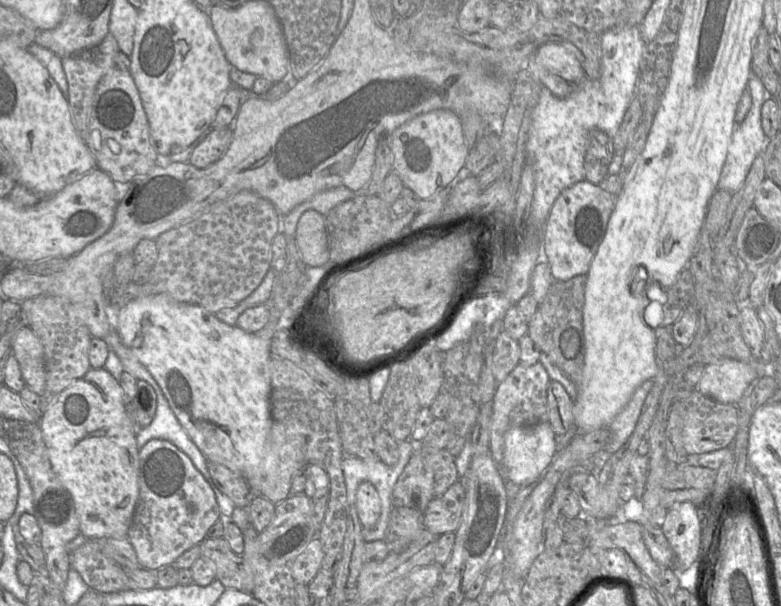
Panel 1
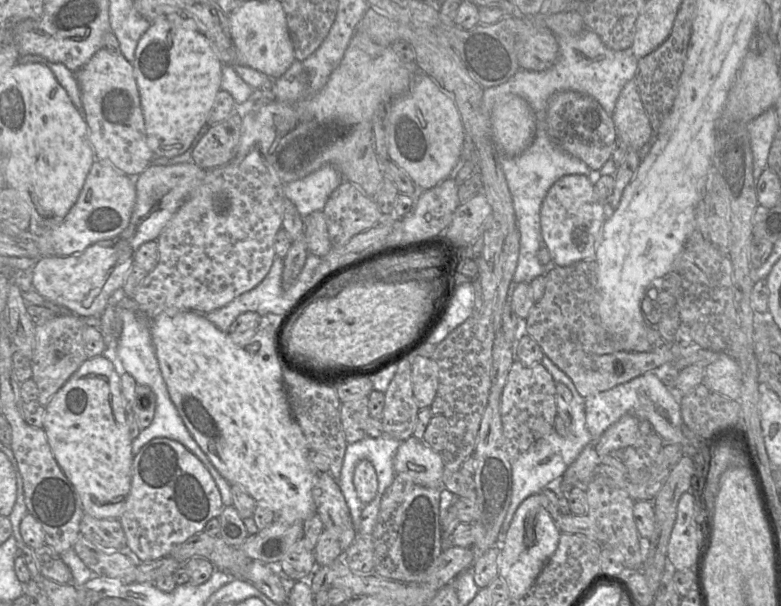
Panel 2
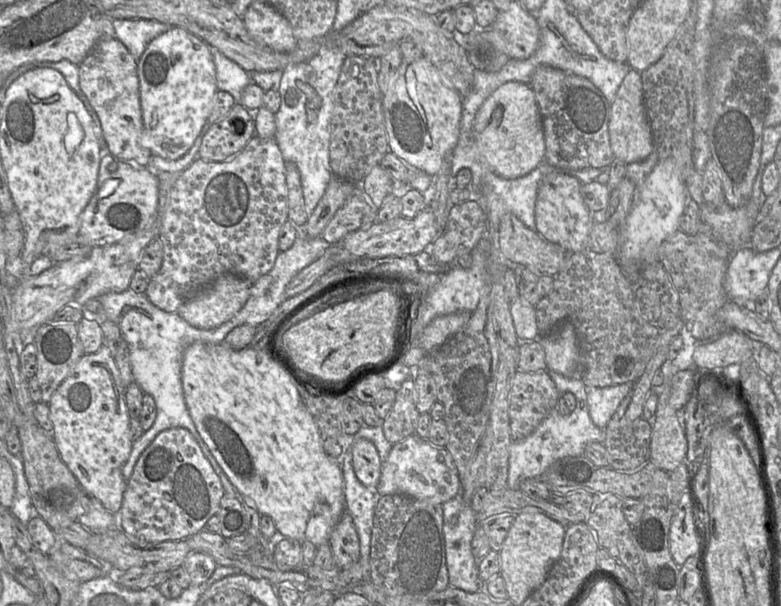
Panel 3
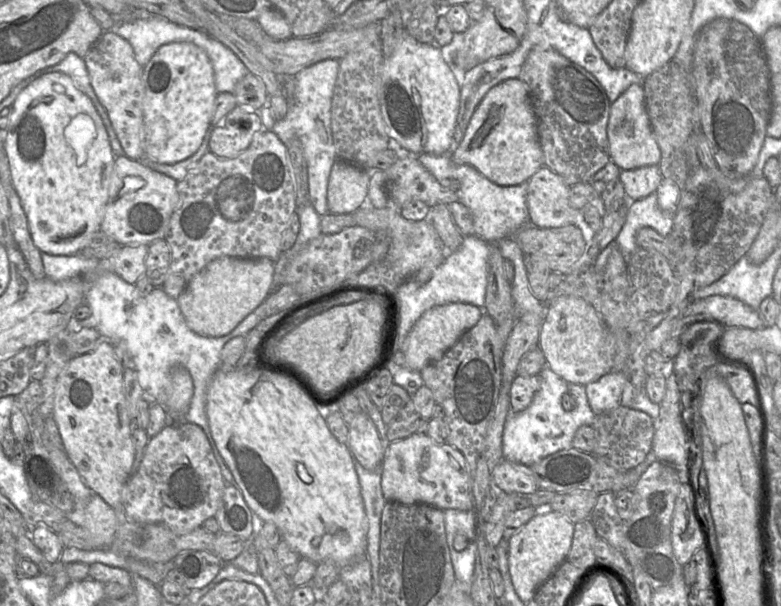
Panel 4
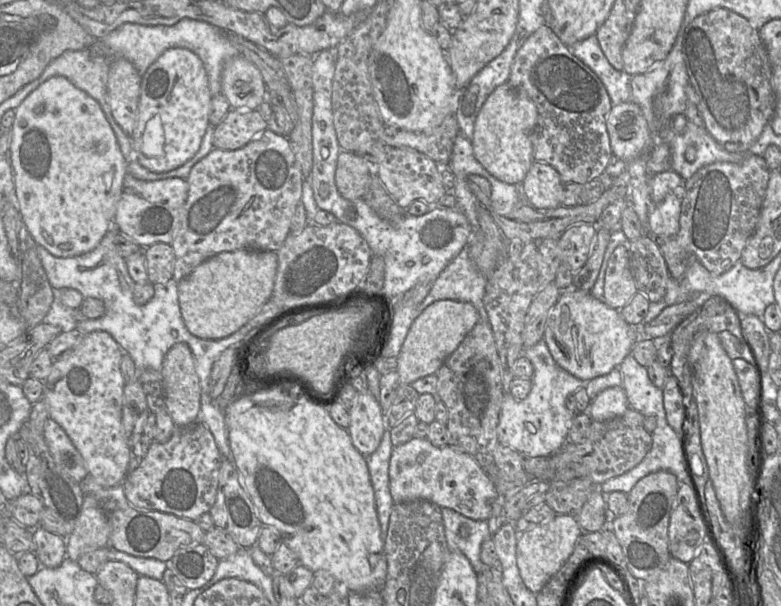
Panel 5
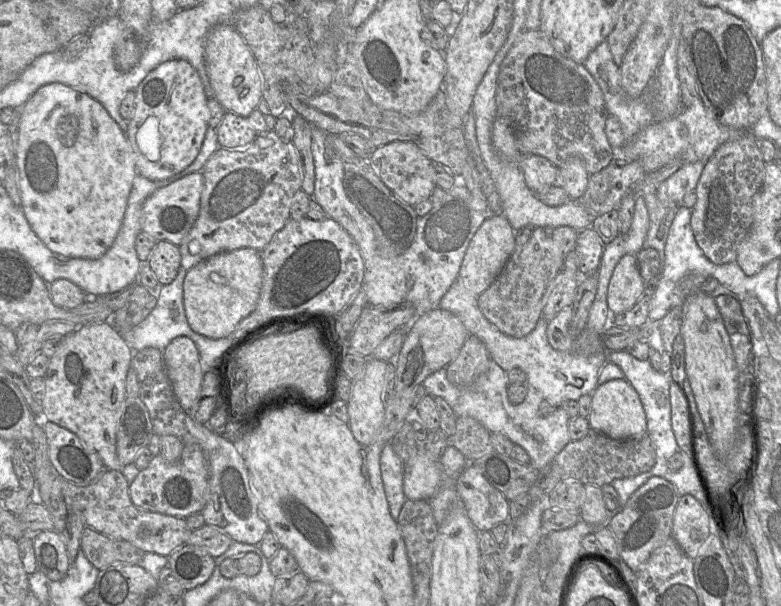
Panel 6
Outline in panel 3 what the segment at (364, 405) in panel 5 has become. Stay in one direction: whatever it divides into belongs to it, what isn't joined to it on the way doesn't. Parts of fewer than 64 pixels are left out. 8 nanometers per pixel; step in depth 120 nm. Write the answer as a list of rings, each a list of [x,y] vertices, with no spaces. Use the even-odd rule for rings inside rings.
[[[367,439],[356,440],[351,446],[353,467],[358,480],[369,489],[376,489],[382,463],[376,446]]]

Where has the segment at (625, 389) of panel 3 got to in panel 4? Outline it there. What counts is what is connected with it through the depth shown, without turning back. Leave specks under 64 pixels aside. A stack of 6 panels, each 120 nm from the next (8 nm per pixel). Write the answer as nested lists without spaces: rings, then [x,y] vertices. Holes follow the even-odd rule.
[[[611,371],[586,385],[588,402],[595,415],[615,409],[620,405],[625,386],[622,371]]]

